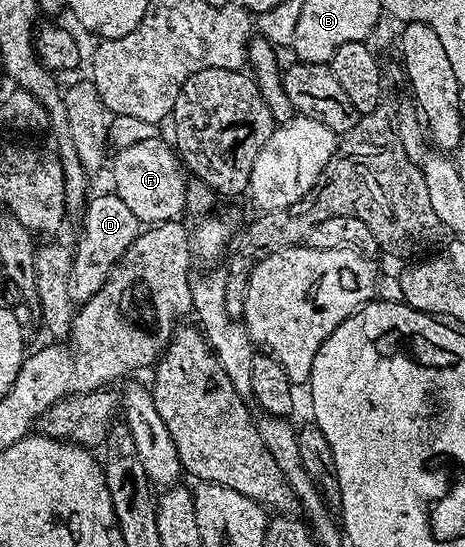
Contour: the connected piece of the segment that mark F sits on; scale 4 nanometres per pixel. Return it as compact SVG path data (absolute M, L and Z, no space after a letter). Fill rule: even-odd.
M144 137L141 141L129 140L124 149L116 149L110 161L112 181L117 197L134 211L142 223L155 227L166 221L174 221L185 212L188 181L182 162L173 146L160 137Z

